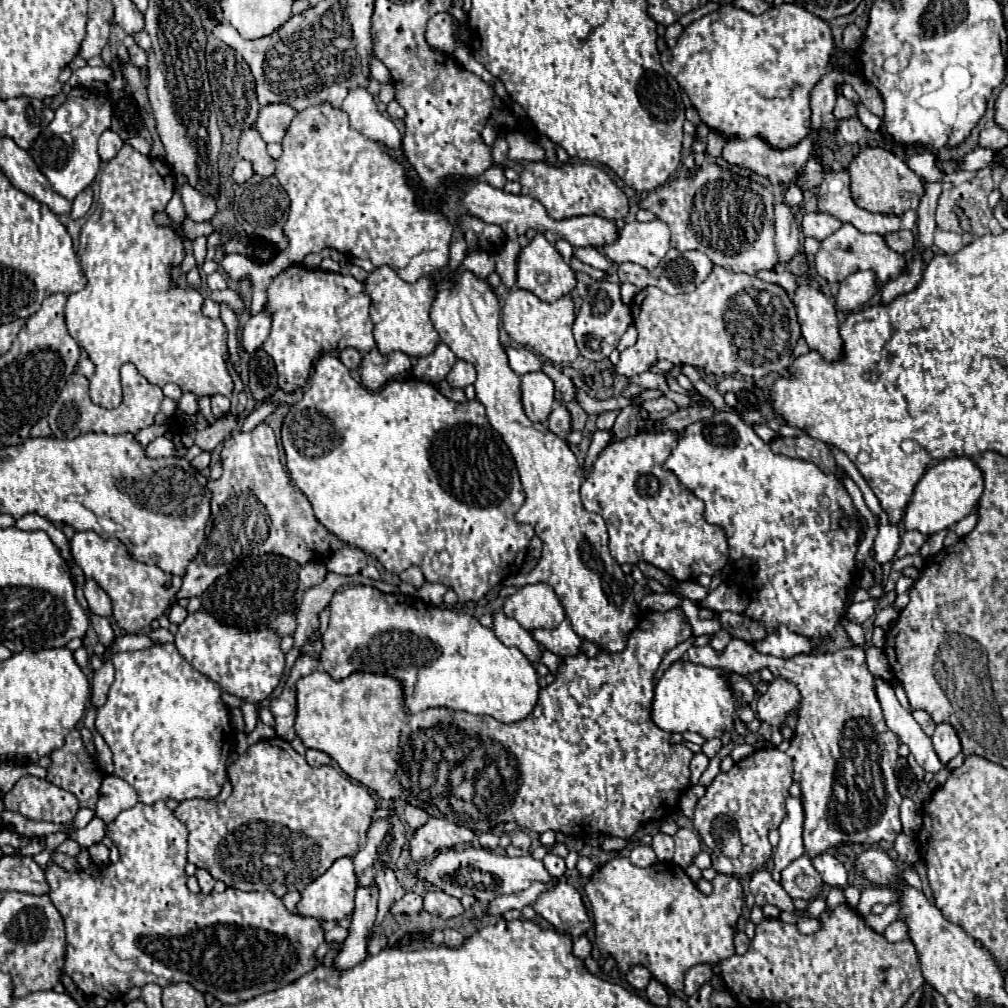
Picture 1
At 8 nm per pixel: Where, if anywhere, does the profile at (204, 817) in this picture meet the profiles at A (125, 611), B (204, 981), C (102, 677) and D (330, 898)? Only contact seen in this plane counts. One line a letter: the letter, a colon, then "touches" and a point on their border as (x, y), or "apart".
A: apart
B: touches (255, 890)
C: apart
D: touches (327, 869)

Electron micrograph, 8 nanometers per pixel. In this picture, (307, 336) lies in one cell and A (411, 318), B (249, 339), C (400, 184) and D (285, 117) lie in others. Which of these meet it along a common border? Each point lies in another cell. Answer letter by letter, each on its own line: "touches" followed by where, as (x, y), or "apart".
A: touches (369, 314)
B: touches (270, 326)
C: touches (274, 276)
D: apart

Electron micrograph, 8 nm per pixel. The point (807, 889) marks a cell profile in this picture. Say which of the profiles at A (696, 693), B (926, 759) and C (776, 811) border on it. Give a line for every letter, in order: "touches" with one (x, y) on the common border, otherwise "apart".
A: apart
B: apart
C: apart

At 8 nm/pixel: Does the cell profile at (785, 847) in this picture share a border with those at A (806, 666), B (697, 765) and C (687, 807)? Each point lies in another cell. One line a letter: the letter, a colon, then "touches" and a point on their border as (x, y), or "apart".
A: touches (803, 823)
B: apart
C: apart

